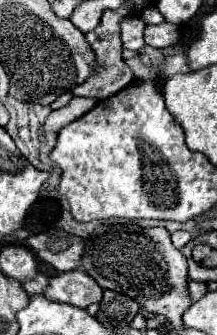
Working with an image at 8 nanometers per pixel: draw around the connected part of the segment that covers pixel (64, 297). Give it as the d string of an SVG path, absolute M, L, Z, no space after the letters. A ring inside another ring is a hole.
M72 270L72 272L62 272L48 278L44 296L54 302L88 308L90 304L102 300L102 288L94 282L94 278L86 276L80 270Z

